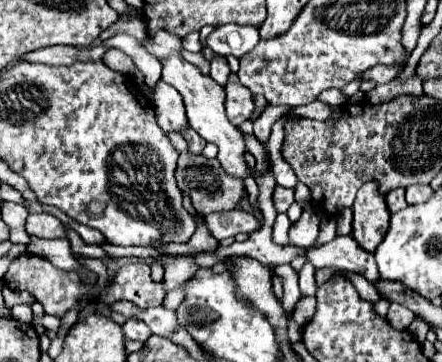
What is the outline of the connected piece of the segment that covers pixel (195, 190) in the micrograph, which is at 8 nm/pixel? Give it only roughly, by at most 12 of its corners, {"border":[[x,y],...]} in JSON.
{"border":[[181,135],[177,187],[197,213],[231,211],[245,195],[217,159],[193,155]]}

